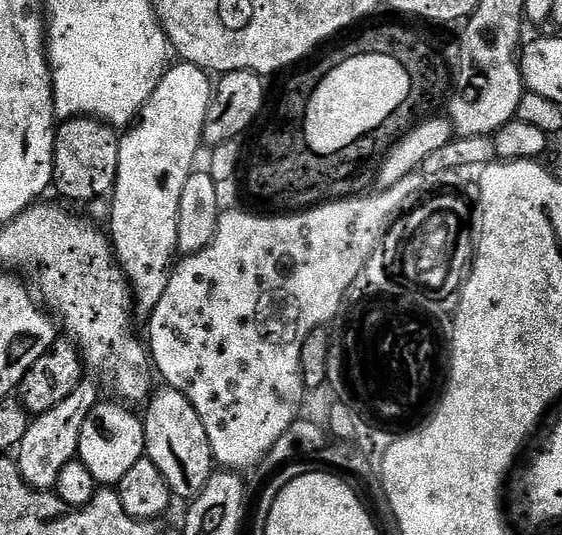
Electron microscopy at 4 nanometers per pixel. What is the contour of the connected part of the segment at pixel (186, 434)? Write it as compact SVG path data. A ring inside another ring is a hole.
M166 386L159 389L146 401L147 413L142 413L143 433L145 434L145 456L161 470L165 482L172 493L184 502L190 502L198 496L200 490L209 482L213 474L213 457L209 446L209 434L201 426L197 410L175 388Z

